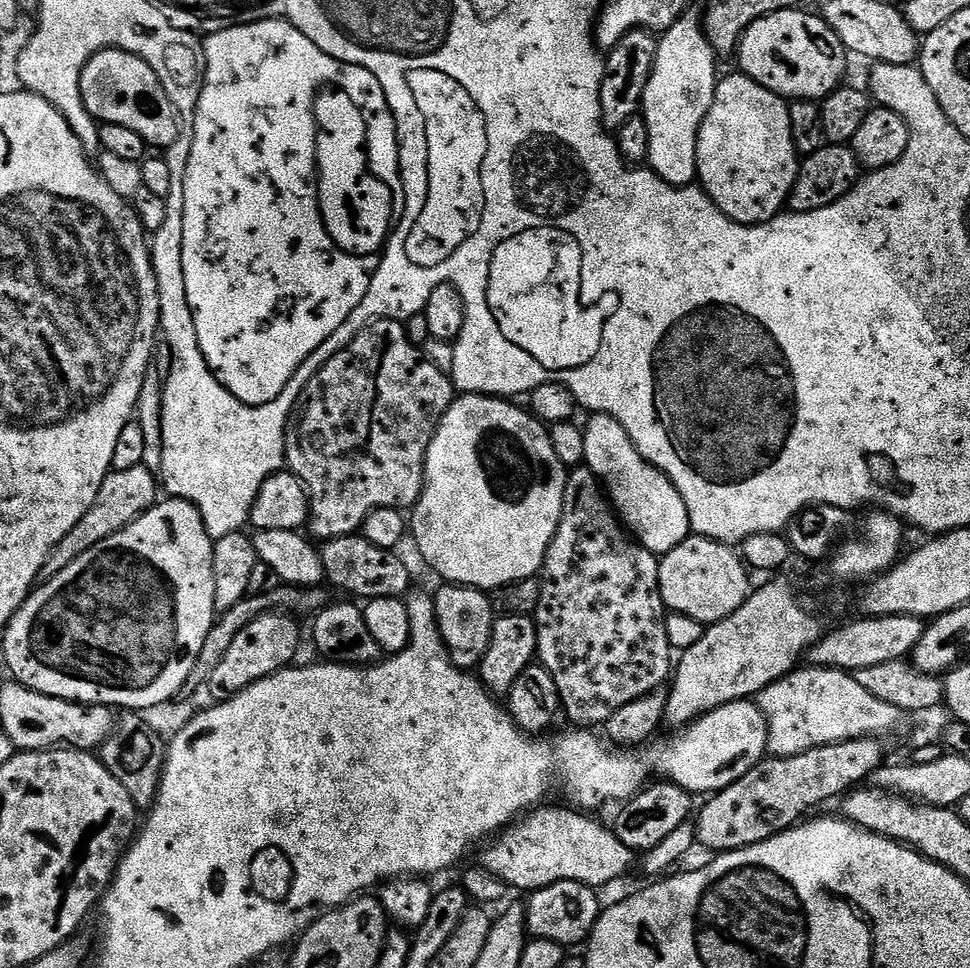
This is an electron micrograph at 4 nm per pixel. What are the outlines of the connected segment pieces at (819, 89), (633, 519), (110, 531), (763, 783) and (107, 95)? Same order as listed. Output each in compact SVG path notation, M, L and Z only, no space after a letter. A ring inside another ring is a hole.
M786 8L755 20L744 31L738 45L739 71L766 90L789 101L815 100L829 96L841 87L850 53L844 43L830 30L823 15L811 16L796 8Z
M599 414L591 417L589 424L583 425L584 437L586 438L586 454L584 464L600 479L600 483L606 489L606 495L623 527L638 541L646 550L650 550L652 555L663 558L674 546L678 546L682 541L687 540L692 527L690 526L690 514L686 510L686 502L682 502L682 494L670 482L670 478L662 470L658 470L634 446L630 434L613 416L602 416Z
M143 464L134 466L134 470L109 472L102 482L102 490L98 490L98 498L94 498L94 506L90 506L90 510L82 514L78 526L74 526L74 530L70 530L70 534L66 534L66 538L62 538L58 546L54 546L50 558L46 558L40 571L39 583L50 582L50 578L62 574L62 570L66 570L66 566L70 566L74 558L82 558L86 550L98 546L98 542L106 542L106 538L118 534L118 530L122 530L130 522L138 519L143 512L148 511L153 504L157 503L156 488L158 492L157 473L145 468Z
M863 736L853 740L843 740L837 744L814 746L802 754L793 756L774 756L755 764L749 772L742 774L738 782L726 786L720 792L711 793L704 805L699 805L694 816L696 842L702 849L709 848L712 854L733 852L739 848L748 848L763 840L769 840L780 832L796 827L802 818L807 817L811 808L824 804L827 800L839 801L849 790L863 785L885 763L883 739L875 736Z
M107 48L96 52L82 72L80 79L82 102L92 119L100 124L127 126L144 139L145 145L156 150L167 150L178 138L181 119L160 85L158 74L142 58L124 52L121 48Z

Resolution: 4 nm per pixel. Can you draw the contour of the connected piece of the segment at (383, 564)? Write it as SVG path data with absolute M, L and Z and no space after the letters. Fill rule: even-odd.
M363 534L334 538L320 548L327 583L349 592L352 595L349 597L364 596L365 601L383 596L403 597L413 587L411 570L404 565L403 558L396 555L400 554L374 546Z

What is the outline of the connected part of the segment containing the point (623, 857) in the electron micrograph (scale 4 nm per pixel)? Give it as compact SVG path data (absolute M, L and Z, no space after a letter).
M537 806L527 814L519 817L499 833L497 842L493 848L485 847L482 866L494 874L506 884L509 889L528 888L535 890L545 888L554 882L573 880L587 884L589 888L603 889L603 884L611 880L620 880L632 868L634 853L616 837L611 827L603 828L596 820L591 820L591 815L580 810L568 808L548 808L549 806Z

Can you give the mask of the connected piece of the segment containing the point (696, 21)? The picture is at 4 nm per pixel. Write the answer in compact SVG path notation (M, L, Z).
M689 10L659 37L656 61L642 101L646 130L650 130L650 150L647 163L667 184L676 188L691 185L697 179L696 151L698 134L710 106L714 102L718 75L718 54L704 34L699 11Z

